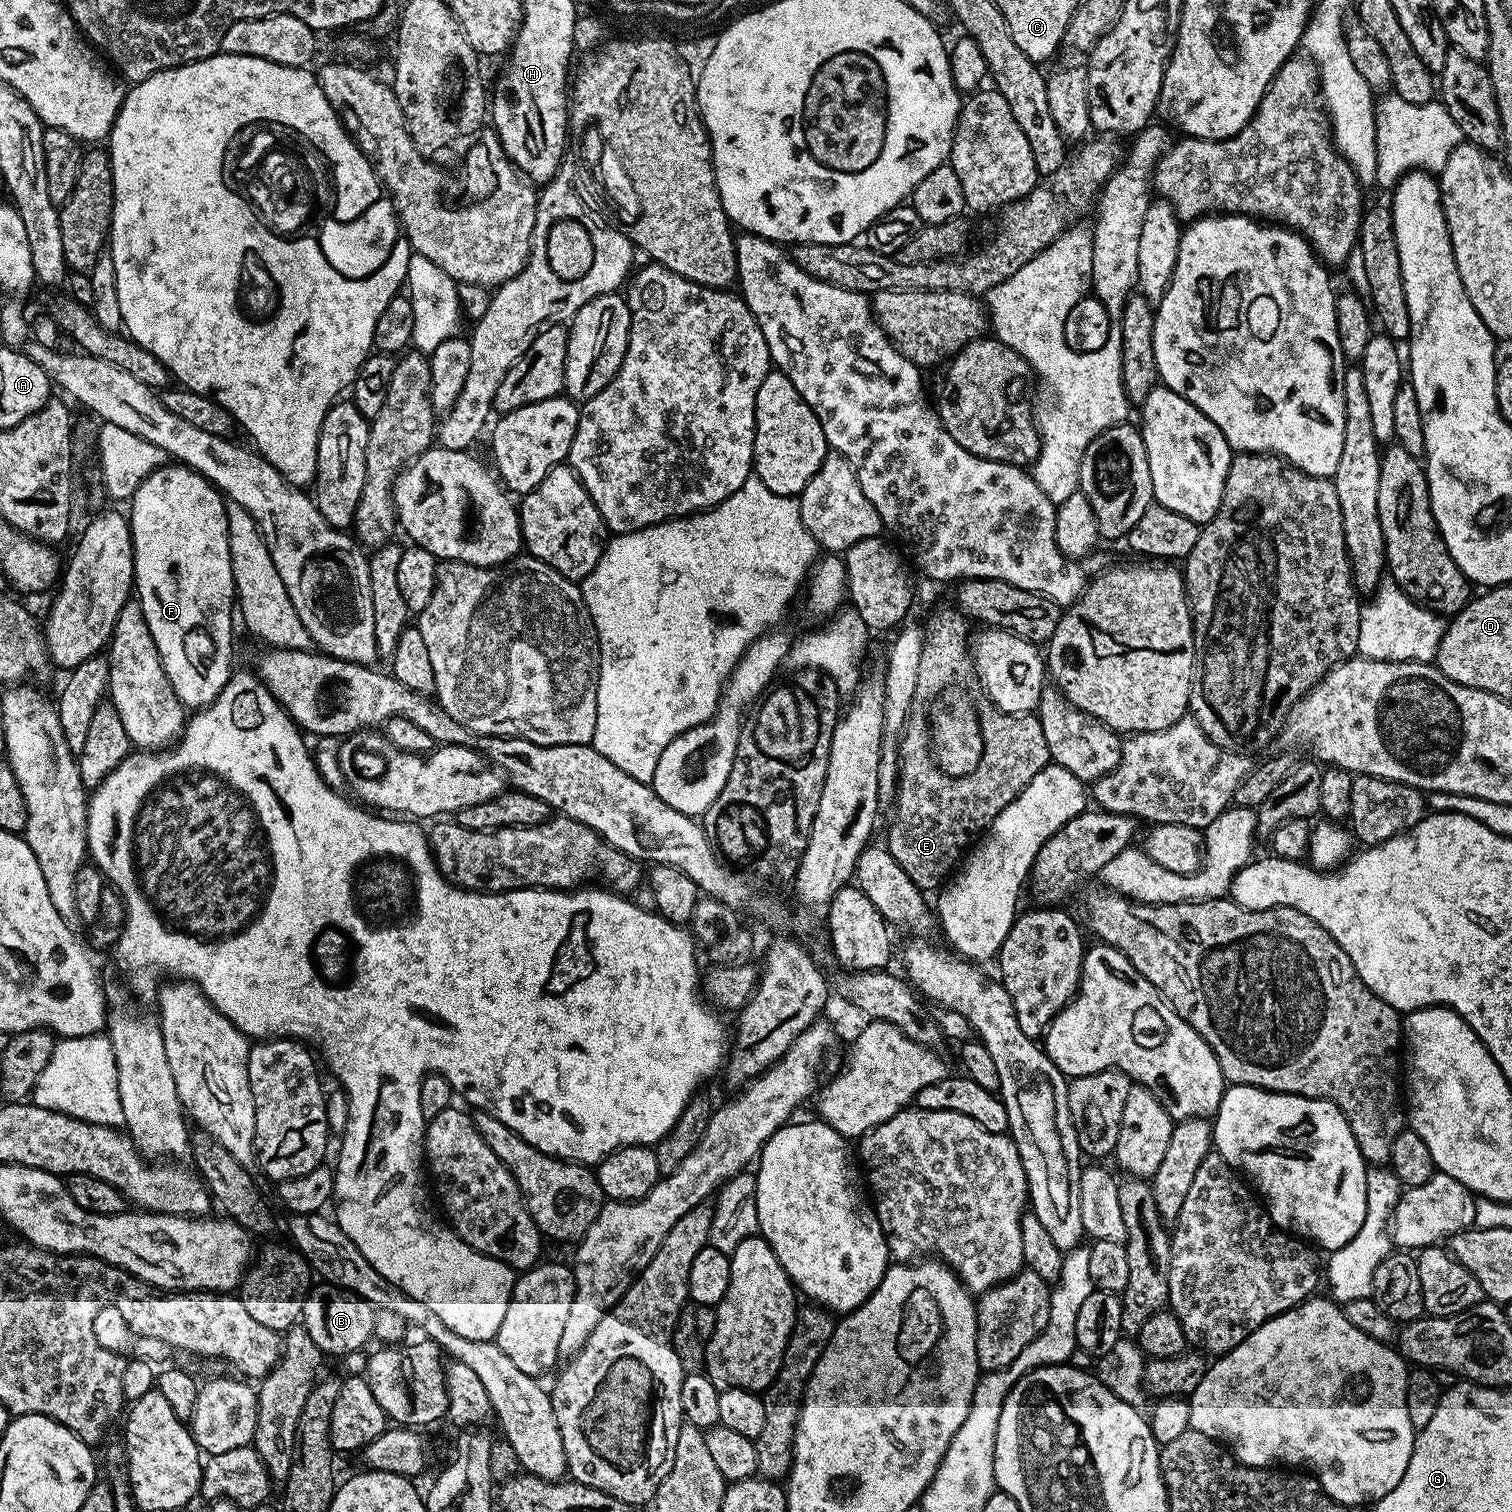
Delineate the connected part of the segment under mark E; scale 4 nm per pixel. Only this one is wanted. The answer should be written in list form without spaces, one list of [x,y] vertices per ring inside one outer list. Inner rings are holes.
[[[914,696],[907,714],[899,746],[900,770],[892,806],[895,812],[886,847],[922,892],[941,887],[955,869],[954,864],[961,861],[964,848],[971,847],[994,818],[1025,789],[1031,778],[1051,761],[1037,715],[1017,716],[993,704],[986,706],[977,713],[983,736],[982,758],[970,774],[957,777],[946,775],[935,763],[930,718],[920,696]]]

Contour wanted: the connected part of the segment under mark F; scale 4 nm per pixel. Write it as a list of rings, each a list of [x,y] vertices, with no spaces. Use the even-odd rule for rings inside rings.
[[[168,462],[154,469],[145,480],[137,486],[130,497],[132,509],[127,509],[128,525],[132,531],[132,561],[134,562],[134,592],[142,614],[146,618],[146,626],[150,626],[150,634],[154,634],[154,646],[158,646],[158,654],[162,658],[162,666],[166,670],[166,678],[170,678],[170,686],[174,694],[178,694],[181,704],[192,710],[199,710],[216,701],[218,694],[228,685],[234,665],[232,665],[232,612],[234,616],[234,601],[237,599],[236,583],[232,573],[230,558],[230,542],[228,541],[228,513],[226,500],[221,492],[210,483],[205,476],[186,468],[179,462]]]

